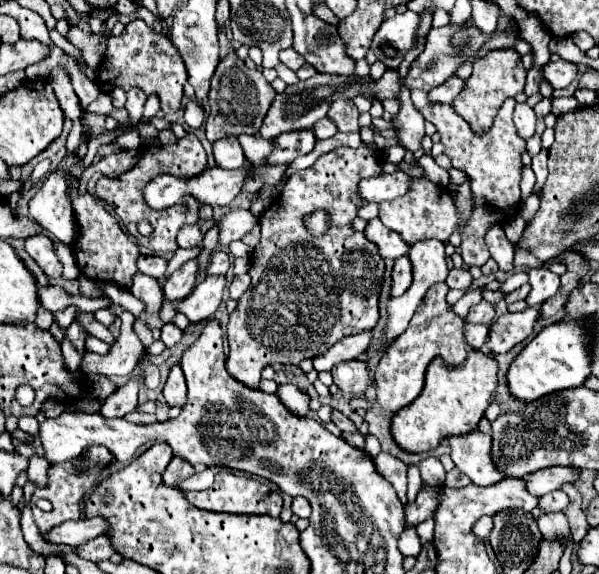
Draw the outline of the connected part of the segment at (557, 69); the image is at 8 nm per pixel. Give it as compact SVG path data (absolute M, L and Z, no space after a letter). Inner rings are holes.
M566 60L548 62L544 66L544 78L554 90L566 88L576 78L576 74L578 74L578 66L572 62L566 62Z

